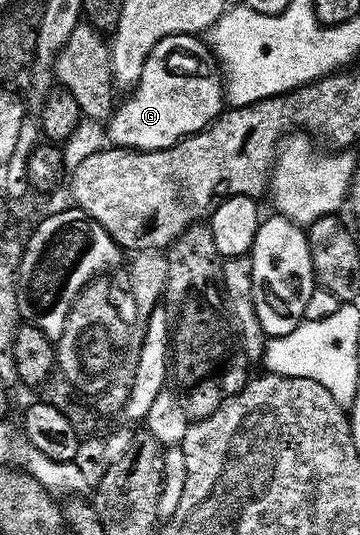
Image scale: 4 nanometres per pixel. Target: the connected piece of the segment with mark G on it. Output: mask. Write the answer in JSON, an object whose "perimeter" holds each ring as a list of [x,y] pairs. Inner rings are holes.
{"perimeter":[[[195,33],[166,35],[150,51],[142,67],[142,75],[136,88],[127,94],[124,102],[115,106],[106,122],[108,137],[113,146],[122,149],[138,149],[141,153],[158,151],[176,145],[183,137],[190,137],[200,129],[205,129],[221,116],[225,108],[225,92],[221,78],[187,77],[184,73],[171,73],[167,57],[181,49],[193,53],[198,60],[209,60],[207,44]]]}

